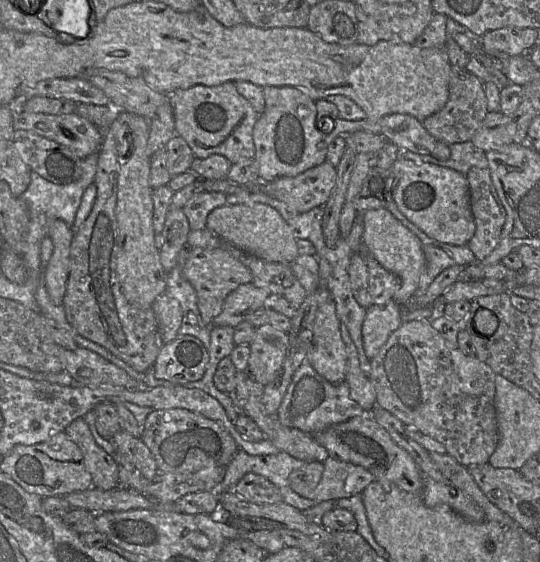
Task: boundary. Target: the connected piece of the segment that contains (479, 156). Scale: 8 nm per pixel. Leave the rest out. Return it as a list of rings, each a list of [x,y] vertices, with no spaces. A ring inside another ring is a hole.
[[[472,140],[455,143],[450,147],[451,156],[447,160],[439,160],[431,156],[435,160],[435,165],[450,168],[465,175],[471,168],[489,168],[486,152],[476,147]]]

